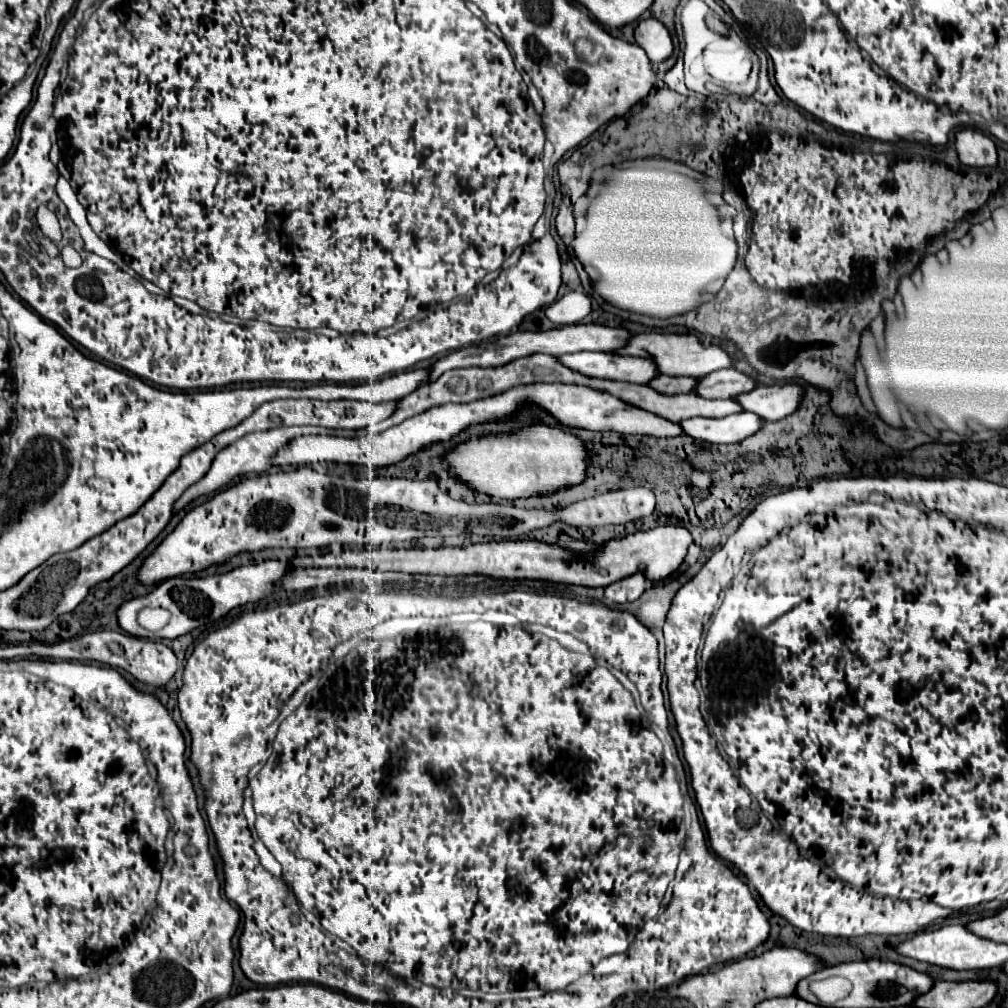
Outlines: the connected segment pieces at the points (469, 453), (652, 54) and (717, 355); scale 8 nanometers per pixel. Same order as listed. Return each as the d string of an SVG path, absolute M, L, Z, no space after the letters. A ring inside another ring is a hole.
M535 425L535 427L525 427L519 433L513 435L497 435L497 437L483 437L475 439L469 443L463 443L455 447L451 453L447 453L449 461L449 471L463 479L471 489L483 491L495 499L521 499L521 497L531 497L531 495L549 495L555 493L567 485L577 485L585 479L585 469L587 469L587 451L583 443L573 435L563 429L551 429L547 425Z
M655 17L639 21L639 25L635 27L635 41L647 51L649 59L655 63L665 61L673 53L669 31Z
M667 333L631 335L627 339L627 343L613 353L615 355L631 355L631 357L653 359L653 363L655 363L655 367L661 375L677 375L677 377L703 377L711 371L733 365L731 357L719 345L711 345L711 347L705 349L695 335L671 335L671 333L669 335Z

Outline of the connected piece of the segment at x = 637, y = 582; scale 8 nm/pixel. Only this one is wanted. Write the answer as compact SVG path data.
M641 573L625 577L617 583L611 583L605 587L605 597L613 603L629 603L629 601L637 601L643 591L645 591L645 577Z

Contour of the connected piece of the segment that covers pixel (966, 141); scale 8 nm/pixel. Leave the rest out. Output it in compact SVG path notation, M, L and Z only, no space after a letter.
M961 129L955 135L955 149L959 161L967 167L995 167L997 149L991 137L977 129Z

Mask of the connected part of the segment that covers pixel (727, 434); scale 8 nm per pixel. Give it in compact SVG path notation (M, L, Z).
M735 413L723 419L707 419L707 417L693 417L679 423L683 433L707 443L737 443L745 437L753 435L761 427L761 419L755 413Z

